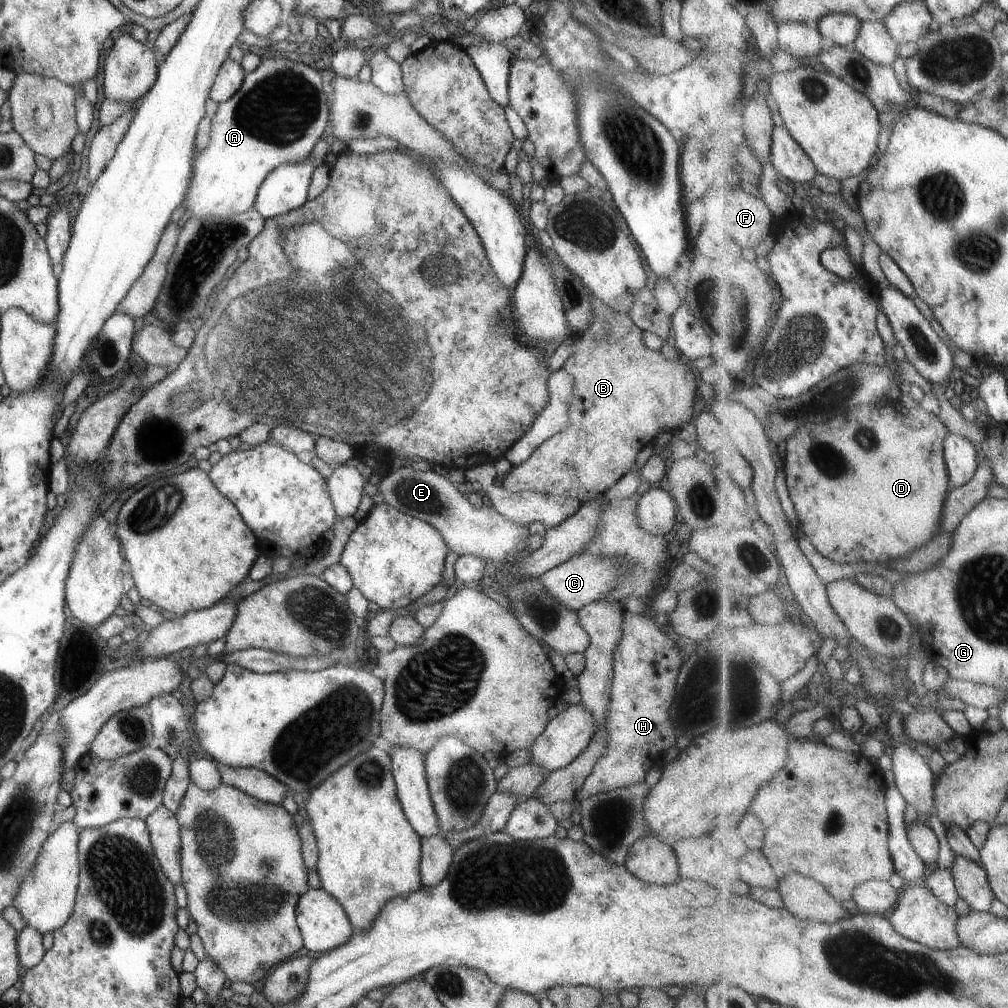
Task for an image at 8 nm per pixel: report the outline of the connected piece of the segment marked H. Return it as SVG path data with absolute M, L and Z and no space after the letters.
M623 610L621 638L612 654L612 681L604 724L606 751L576 792L578 801L597 793L639 784L647 770L659 762L670 746L679 745L667 714L681 664L679 652L674 636L655 626L651 614Z

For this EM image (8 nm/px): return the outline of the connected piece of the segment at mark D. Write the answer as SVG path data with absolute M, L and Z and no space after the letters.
M899 398L888 401L883 407L862 404L850 408L845 414L836 416L829 423L821 423L819 426L805 425L797 433L793 433L786 442L786 455L783 460L786 484L789 490L796 514L799 518L799 527L810 538L814 548L822 555L839 564L854 562L877 562L878 564L893 564L893 561L909 554L911 550L918 549L927 544L942 526L942 512L951 489L948 466L944 457L944 442L950 430L942 418L931 412L927 412L919 404L912 409L903 405Z

